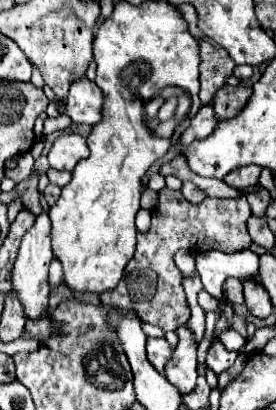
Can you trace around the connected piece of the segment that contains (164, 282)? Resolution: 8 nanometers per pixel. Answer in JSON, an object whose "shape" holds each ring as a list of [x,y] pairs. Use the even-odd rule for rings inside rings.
{"shape":[[[160,190],[158,206],[152,212],[152,226],[148,232],[138,232],[136,236],[136,252],[126,266],[126,274],[120,284],[100,294],[104,306],[120,306],[132,308],[144,322],[160,326],[170,332],[180,324],[190,320],[190,308],[186,304],[186,294],[182,286],[183,274],[176,267],[174,256],[178,250],[194,250],[194,252],[240,252],[250,246],[250,234],[246,230],[246,220],[250,216],[250,206],[246,196],[238,200],[212,200],[206,198],[200,204],[192,204],[184,200],[180,190]]]}

